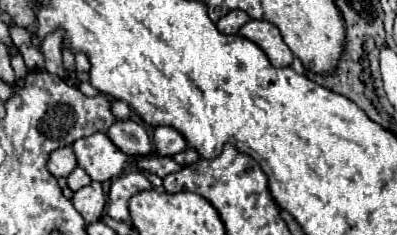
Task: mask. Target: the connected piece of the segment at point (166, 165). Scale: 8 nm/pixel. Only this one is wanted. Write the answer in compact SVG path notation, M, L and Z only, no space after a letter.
M154 154L154 156L136 156L134 164L136 164L138 170L146 170L146 172L156 174L156 176L160 176L160 178L164 178L164 176L168 176L168 174L172 174L172 172L178 172L178 170L182 168L182 166L176 164L172 158L158 156L158 154Z

